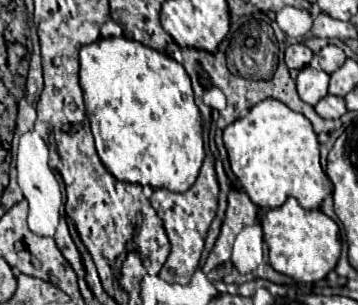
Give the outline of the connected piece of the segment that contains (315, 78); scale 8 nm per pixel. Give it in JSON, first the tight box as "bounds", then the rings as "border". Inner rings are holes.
{"bounds":[296,65,328,105],"border":[[[310,65],[300,69],[296,77],[296,89],[300,99],[308,105],[316,105],[322,97],[328,95],[328,79],[328,73],[324,73],[322,69],[314,69]]]}

